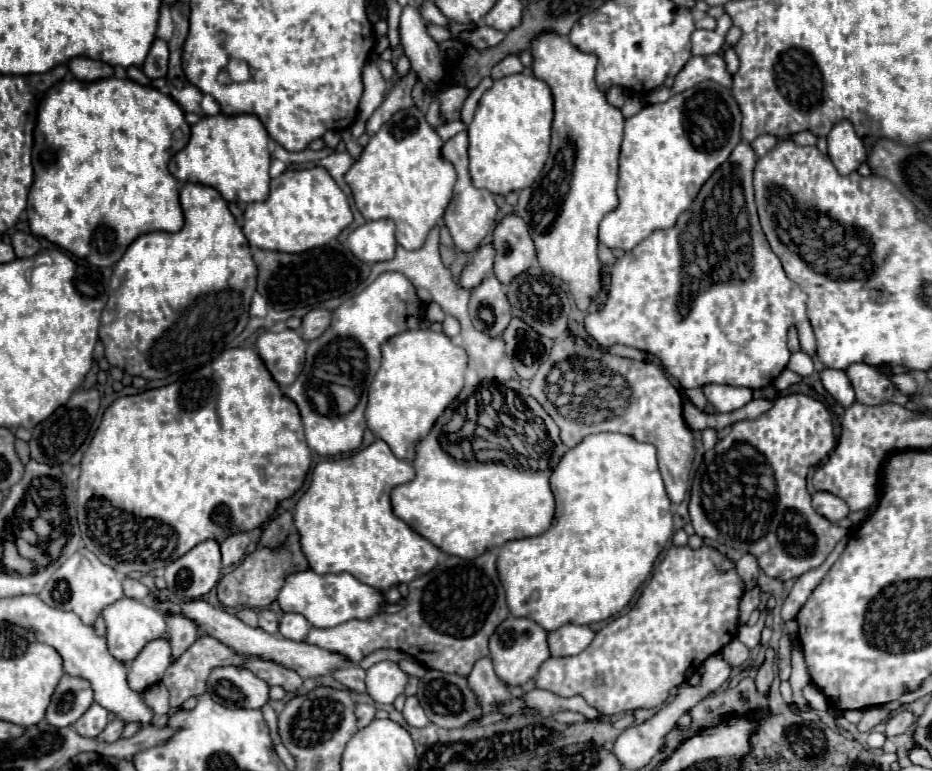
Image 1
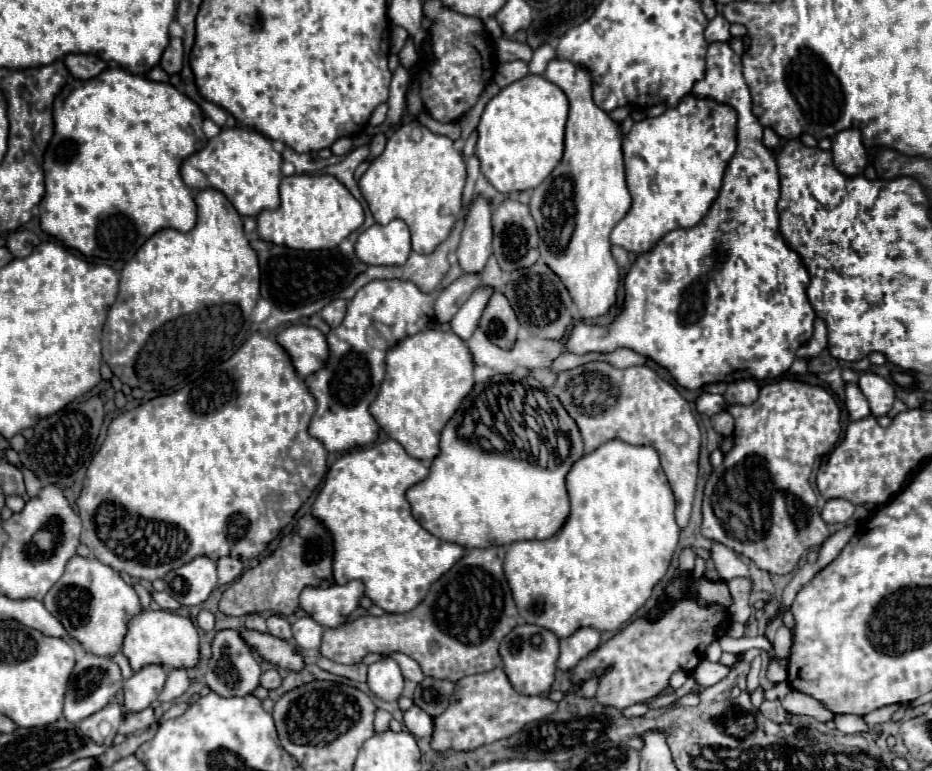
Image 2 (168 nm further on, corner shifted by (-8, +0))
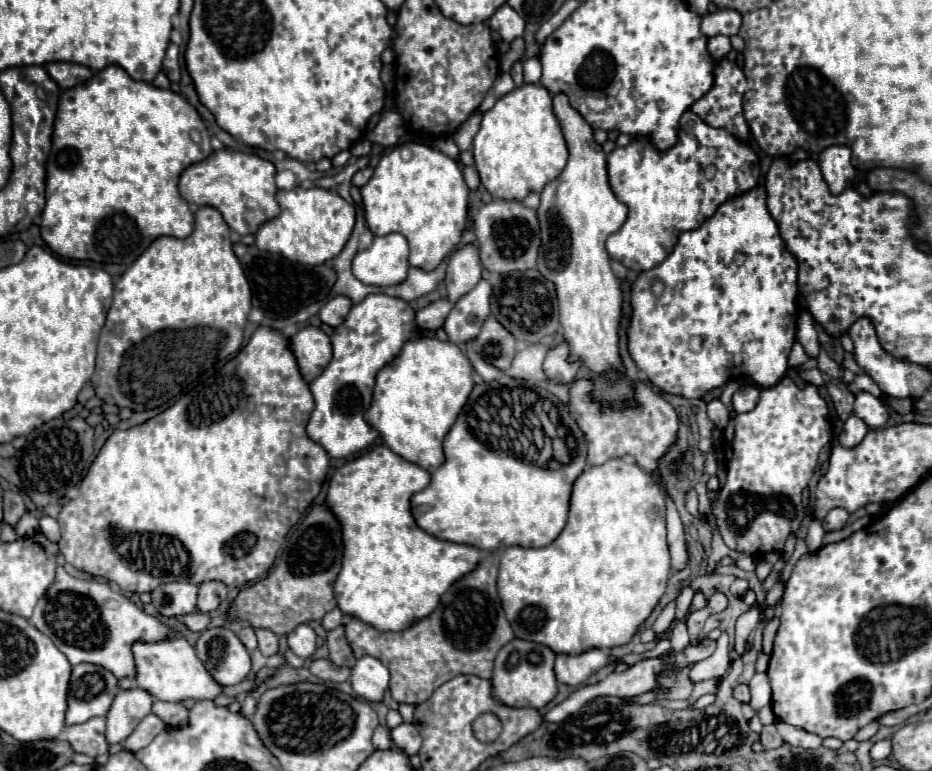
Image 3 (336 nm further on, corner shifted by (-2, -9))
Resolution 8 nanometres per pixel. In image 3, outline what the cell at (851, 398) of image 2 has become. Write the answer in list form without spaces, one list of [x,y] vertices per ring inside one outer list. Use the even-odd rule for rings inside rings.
[[[850,415],[850,417],[844,421],[844,429],[842,429],[838,441],[840,441],[840,445],[844,445],[844,447],[854,447],[854,445],[858,445],[858,443],[864,439],[866,433],[868,433],[866,423],[864,423],[860,417]]]

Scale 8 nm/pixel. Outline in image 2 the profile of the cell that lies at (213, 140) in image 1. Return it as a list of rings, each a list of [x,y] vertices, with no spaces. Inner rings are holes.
[[[222,128],[218,136],[210,138],[204,150],[182,162],[180,172],[188,188],[220,190],[240,216],[256,218],[262,210],[274,210],[280,206],[278,186],[282,180],[282,156],[272,148],[270,140],[256,130]]]

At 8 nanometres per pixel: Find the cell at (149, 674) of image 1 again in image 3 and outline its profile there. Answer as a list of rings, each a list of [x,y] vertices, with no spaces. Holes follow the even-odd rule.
[[[144,689],[120,691],[106,717],[108,743],[124,741],[136,729],[136,725],[150,713],[152,703],[152,695],[148,695],[148,691]]]

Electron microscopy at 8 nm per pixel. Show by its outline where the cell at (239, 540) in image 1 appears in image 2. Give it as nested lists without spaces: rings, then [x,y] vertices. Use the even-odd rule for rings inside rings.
[[[226,556],[226,558],[220,558],[216,562],[216,570],[218,570],[218,586],[226,586],[226,584],[234,582],[242,574],[244,564],[238,558]]]

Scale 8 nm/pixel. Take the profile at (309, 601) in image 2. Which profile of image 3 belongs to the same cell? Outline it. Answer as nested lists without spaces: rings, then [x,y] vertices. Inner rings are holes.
[[[336,607],[336,609],[332,609],[332,611],[328,611],[328,615],[324,615],[324,619],[320,621],[322,623],[322,627],[326,629],[326,631],[332,631],[332,629],[336,629],[340,623],[342,623],[342,611]]]

